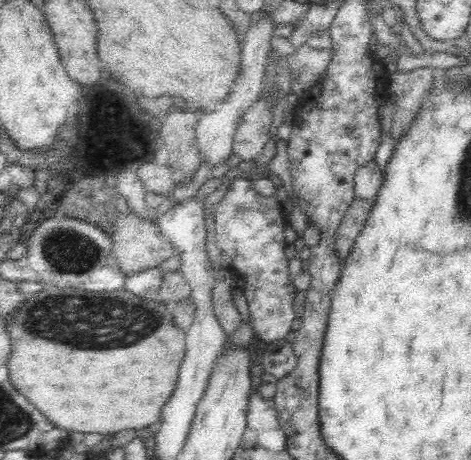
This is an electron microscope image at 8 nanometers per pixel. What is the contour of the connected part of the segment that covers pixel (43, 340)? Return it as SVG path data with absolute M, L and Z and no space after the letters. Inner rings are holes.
M46 286L30 300L26 300L9 323L5 321L11 344L8 359L10 383L48 422L61 429L107 435L122 430L140 430L147 426L157 428L161 421L162 405L176 390L180 366L185 357L187 333L173 323L174 306L175 304L162 304L158 300L148 301L134 297L125 288L96 294L80 292L74 288ZM82 334L90 344L82 344Z

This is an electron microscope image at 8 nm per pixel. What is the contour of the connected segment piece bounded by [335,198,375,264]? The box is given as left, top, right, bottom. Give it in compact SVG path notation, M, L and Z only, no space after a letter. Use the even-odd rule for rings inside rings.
M354 198L348 210L344 212L335 237L336 251L338 251L341 264L346 261L353 250L356 238L364 228L374 202L375 199Z

